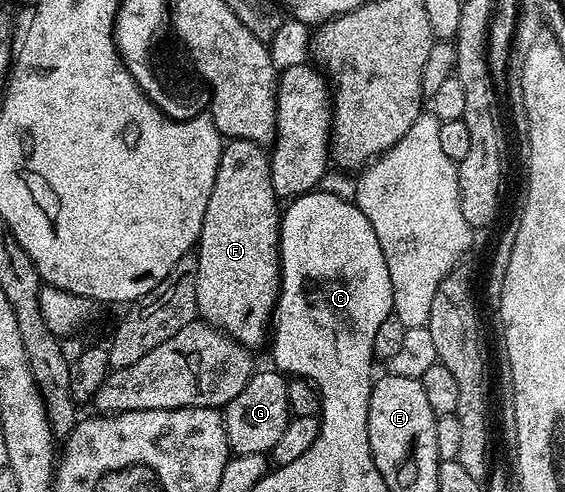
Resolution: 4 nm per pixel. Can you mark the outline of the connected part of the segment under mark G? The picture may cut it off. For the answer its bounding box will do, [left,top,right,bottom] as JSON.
[223,368,290,455]

